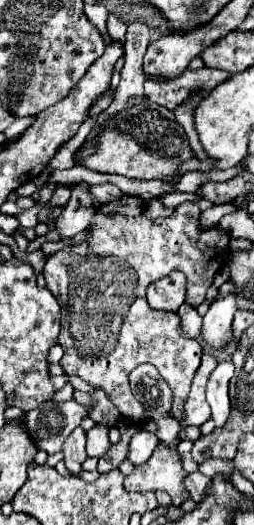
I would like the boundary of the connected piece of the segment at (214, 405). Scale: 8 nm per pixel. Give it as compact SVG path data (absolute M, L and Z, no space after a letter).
M224 361L219 363L211 372L209 384L207 384L207 402L213 410L215 426L221 428L229 416L229 380L233 378L235 366L233 362Z

